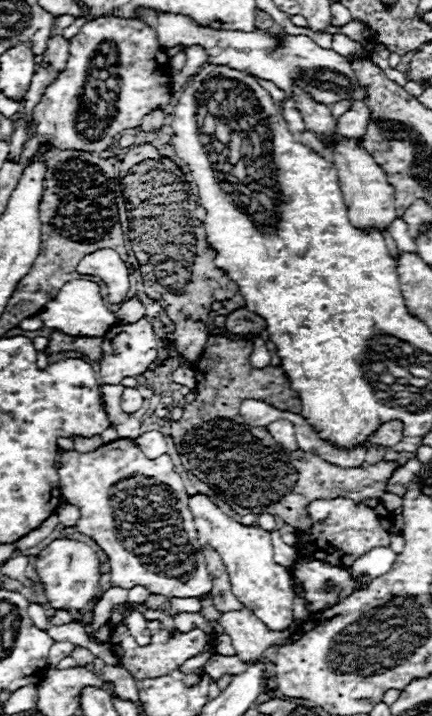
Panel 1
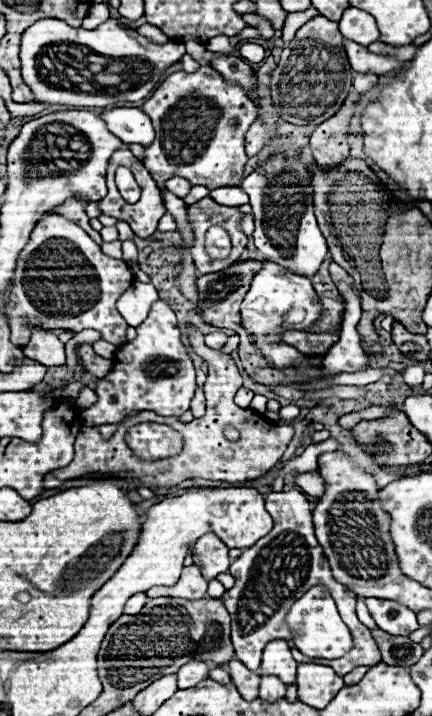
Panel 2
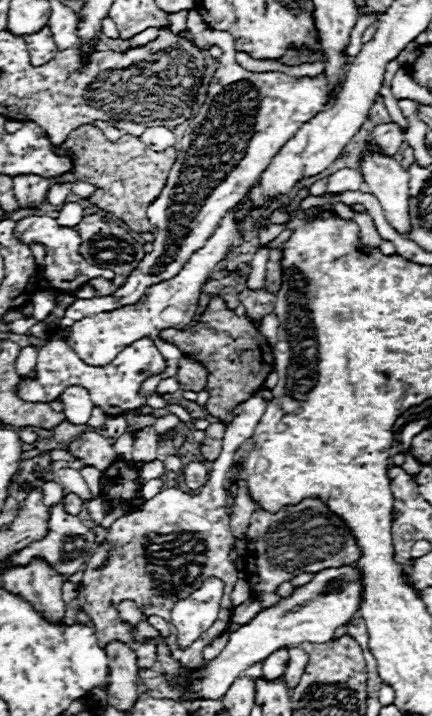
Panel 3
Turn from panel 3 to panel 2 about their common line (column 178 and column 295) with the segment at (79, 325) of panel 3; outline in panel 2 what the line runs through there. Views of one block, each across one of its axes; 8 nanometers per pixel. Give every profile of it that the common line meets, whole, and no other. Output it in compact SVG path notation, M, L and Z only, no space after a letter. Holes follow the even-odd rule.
M262 260L262 268L252 280L252 286L242 302L242 324L248 332L254 334L258 348L266 354L266 360L274 364L274 368L288 368L292 362L310 362L314 366L322 364L320 356L304 356L296 352L292 346L284 346L280 342L280 334L284 330L310 330L310 326L318 320L322 312L320 300L306 276L300 276L286 266L280 266L270 260Z

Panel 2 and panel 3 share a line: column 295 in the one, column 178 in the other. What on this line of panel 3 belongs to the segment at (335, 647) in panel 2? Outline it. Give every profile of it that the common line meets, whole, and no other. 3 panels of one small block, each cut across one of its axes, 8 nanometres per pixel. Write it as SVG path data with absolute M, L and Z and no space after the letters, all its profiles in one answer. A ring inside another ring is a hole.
M208 578L200 590L174 606L172 624L178 630L178 646L192 644L214 624L220 610L222 590L224 586L218 578Z

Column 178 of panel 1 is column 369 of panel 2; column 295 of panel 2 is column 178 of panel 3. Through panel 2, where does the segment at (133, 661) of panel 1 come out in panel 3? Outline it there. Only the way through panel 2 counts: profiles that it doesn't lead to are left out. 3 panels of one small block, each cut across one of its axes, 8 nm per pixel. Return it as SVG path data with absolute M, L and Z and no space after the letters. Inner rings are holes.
M262 386L254 396L250 396L250 400L242 402L238 408L234 408L234 420L230 426L226 426L224 432L224 446L222 452L218 456L218 460L210 462L210 476L208 482L204 484L202 492L198 496L188 496L185 492L180 492L178 488L166 488L162 492L158 492L154 498L146 500L142 504L140 510L130 512L122 518L118 518L112 528L110 534L106 536L106 540L98 546L98 550L92 554L90 564L84 572L84 580L78 584L78 602L80 608L90 616L94 628L96 628L96 636L98 642L102 644L102 648L110 642L110 640L120 640L126 644L132 644L132 628L126 626L126 622L120 620L116 606L120 604L120 600L134 600L140 610L150 616L150 614L158 614L164 620L170 622L170 612L174 608L174 604L178 600L184 600L186 596L190 596L190 592L198 590L206 578L210 576L218 576L224 582L224 598L222 598L222 610L232 610L232 602L230 602L230 592L238 580L238 570L236 566L228 560L228 554L232 550L234 544L234 536L230 532L230 516L226 512L228 508L228 492L224 490L224 480L226 474L230 470L230 466L236 462L236 452L238 448L252 436L258 420L262 418L264 410L266 410L266 400L262 398L262 392L266 388ZM108 558L108 564L102 568L102 562ZM146 566L154 566L154 568L146 568Z

